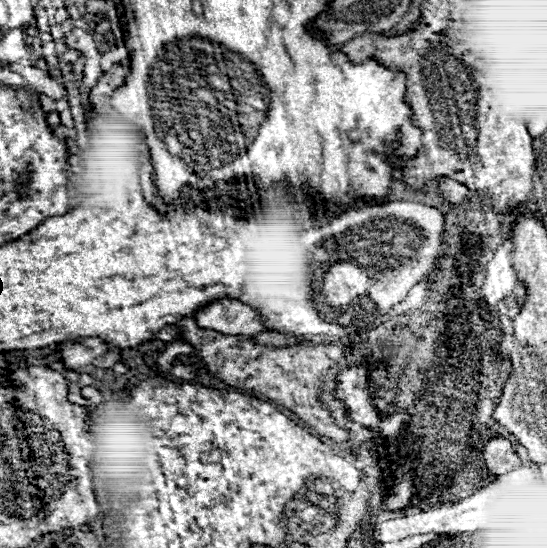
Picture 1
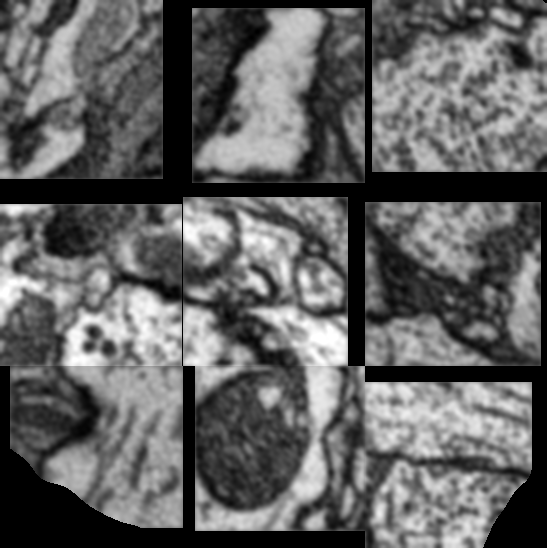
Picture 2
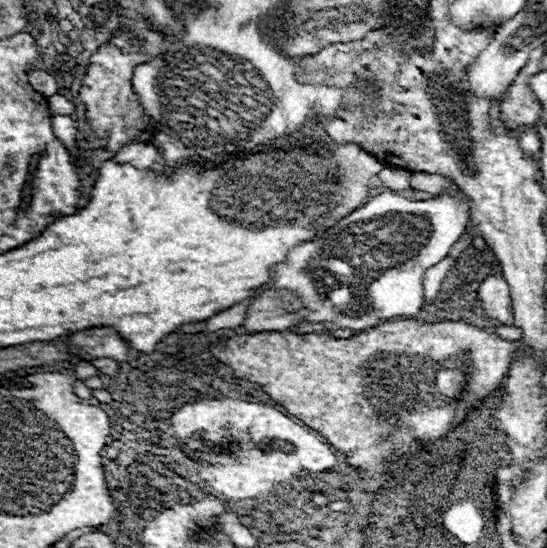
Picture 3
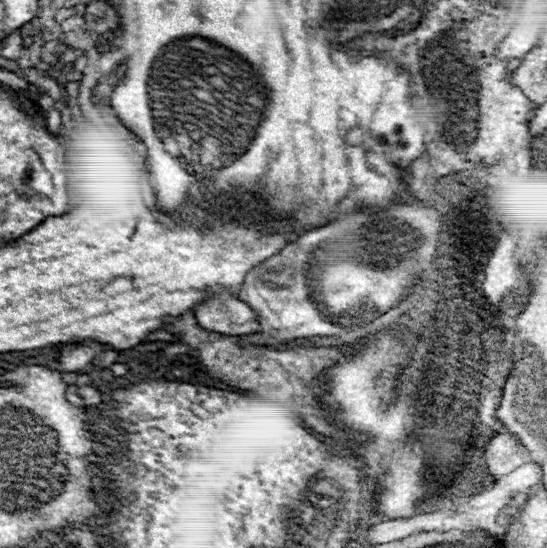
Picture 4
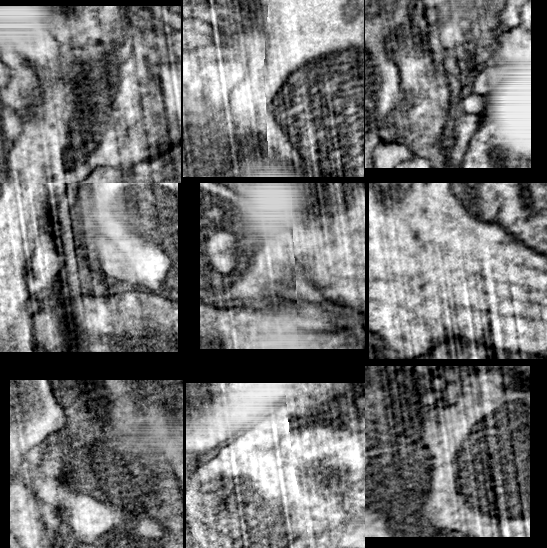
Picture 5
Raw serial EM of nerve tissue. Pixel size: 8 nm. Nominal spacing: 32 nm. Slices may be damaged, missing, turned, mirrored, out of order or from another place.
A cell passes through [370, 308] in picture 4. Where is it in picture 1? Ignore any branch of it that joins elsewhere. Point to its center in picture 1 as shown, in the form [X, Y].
[341, 276]

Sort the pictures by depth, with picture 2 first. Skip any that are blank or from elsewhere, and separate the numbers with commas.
2, 4, 1, 5, 3

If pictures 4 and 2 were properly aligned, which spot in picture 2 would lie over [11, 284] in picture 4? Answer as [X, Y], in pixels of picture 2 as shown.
[482, 427]

